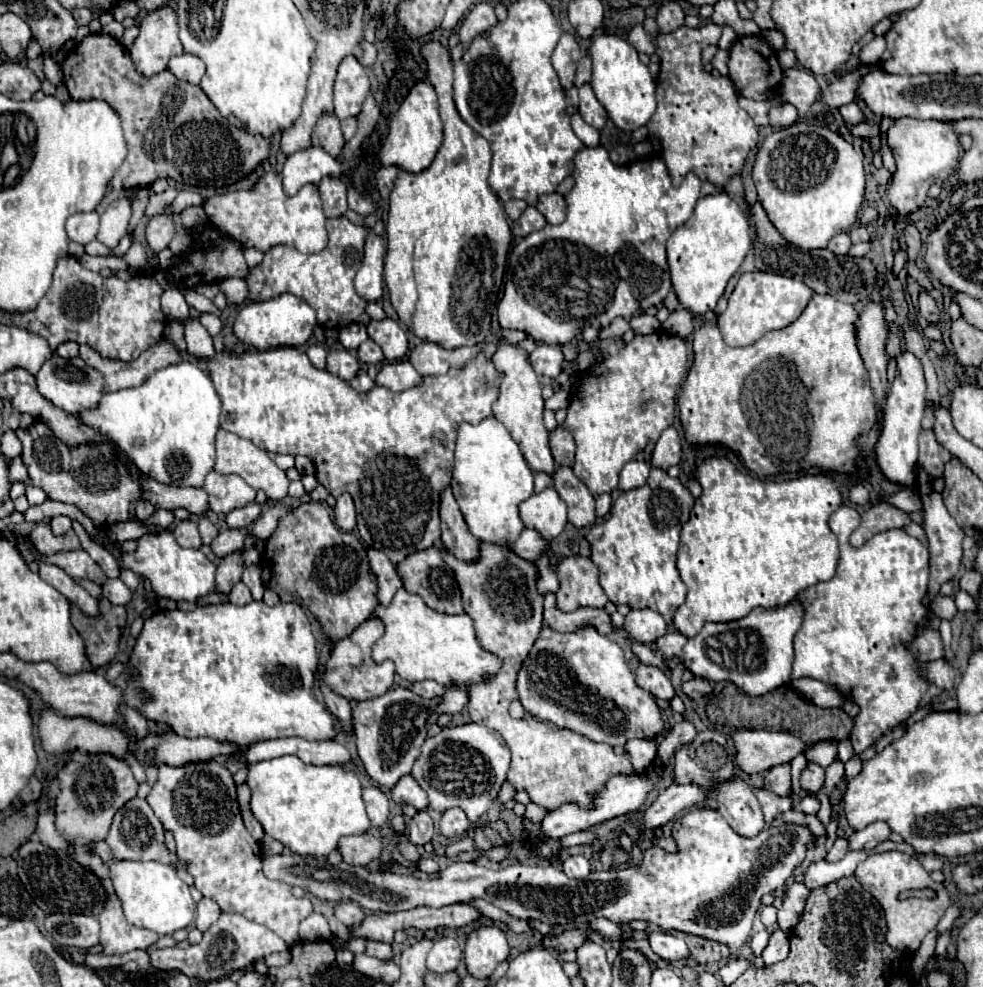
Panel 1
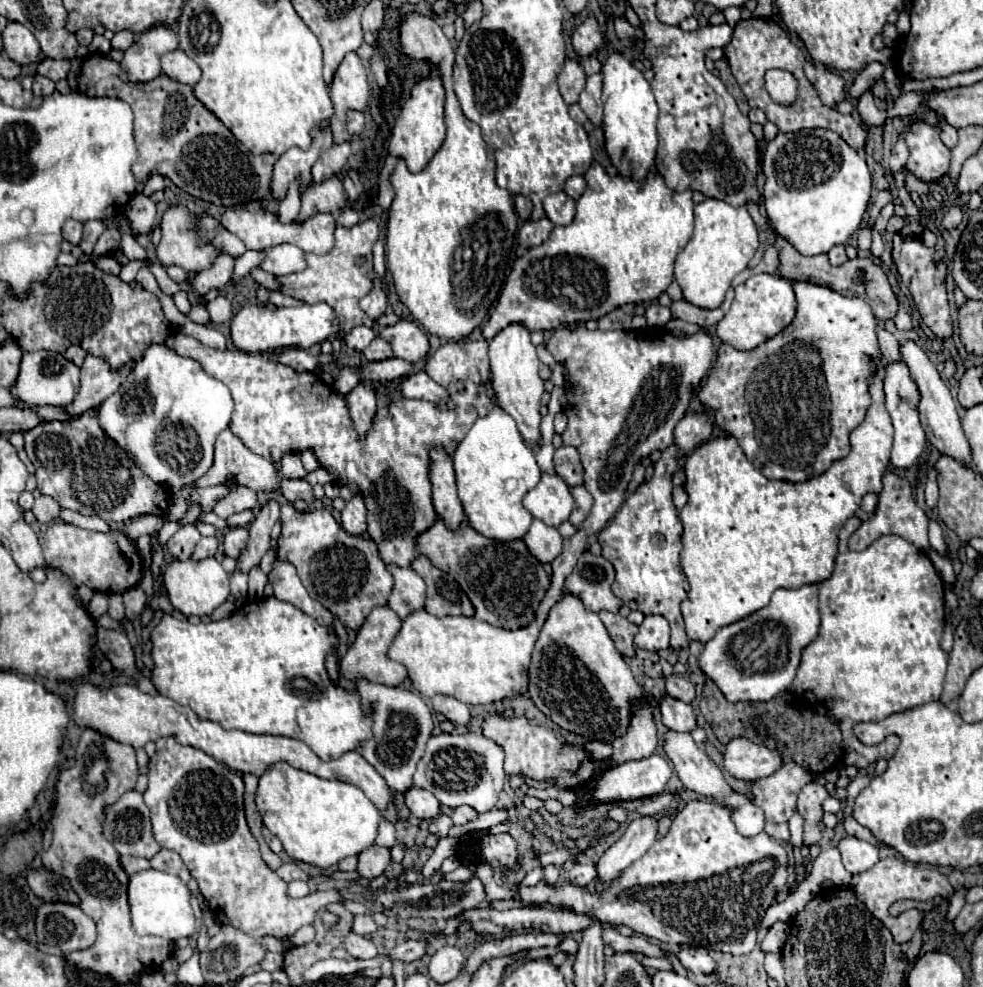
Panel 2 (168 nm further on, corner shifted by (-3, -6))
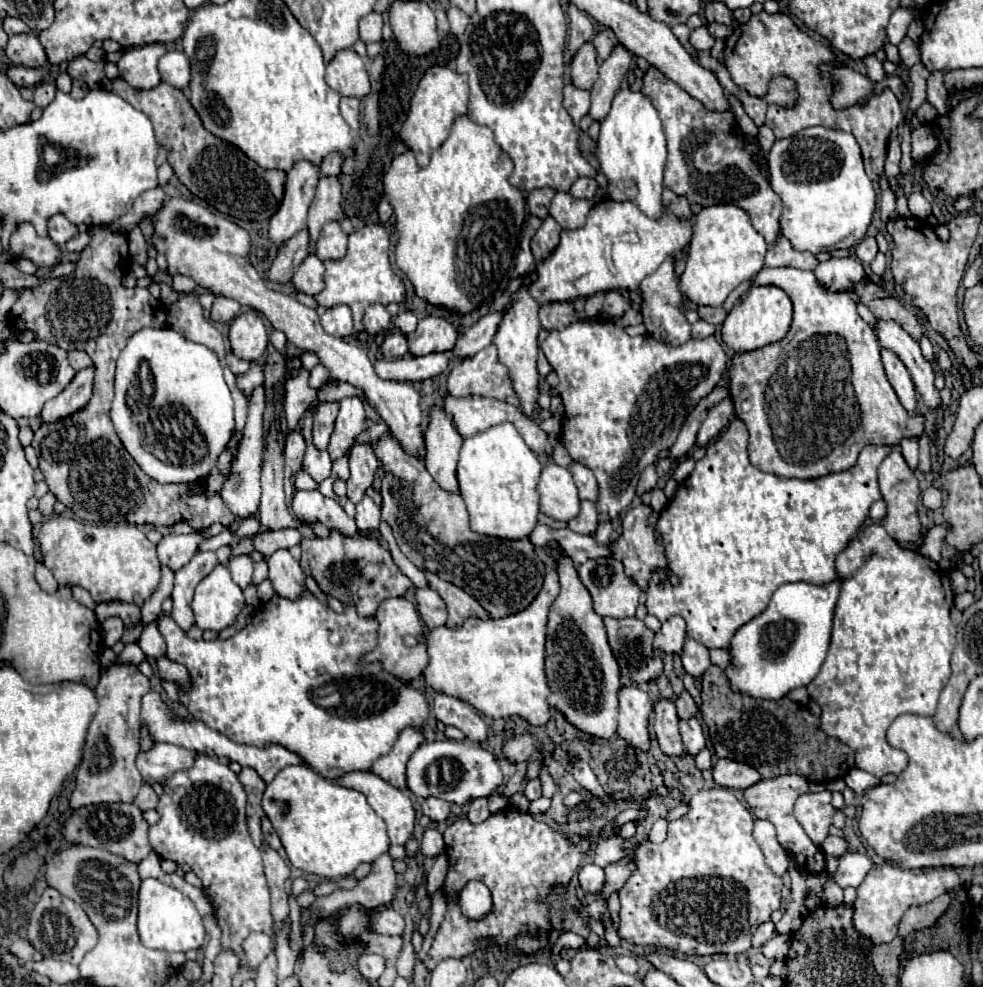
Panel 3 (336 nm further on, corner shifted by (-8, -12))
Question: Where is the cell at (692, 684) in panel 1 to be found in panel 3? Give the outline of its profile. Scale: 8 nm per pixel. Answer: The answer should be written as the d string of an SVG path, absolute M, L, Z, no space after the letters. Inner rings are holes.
M684 691L676 697L676 707L678 707L678 717L680 719L692 719L692 717L698 715L698 705L688 691Z

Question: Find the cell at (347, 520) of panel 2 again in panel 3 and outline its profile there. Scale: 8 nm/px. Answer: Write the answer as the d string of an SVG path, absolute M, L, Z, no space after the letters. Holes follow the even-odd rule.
M368 495L356 505L356 525L364 533L376 531L380 525L380 507Z

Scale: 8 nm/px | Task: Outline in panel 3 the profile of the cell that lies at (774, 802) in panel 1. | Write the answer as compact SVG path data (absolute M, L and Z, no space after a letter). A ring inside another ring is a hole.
M790 859L790 867L788 867L790 879L792 879L792 887L790 893L786 897L786 905L784 905L784 913L782 919L776 923L776 931L782 935L792 935L794 931L798 931L798 927L802 925L804 919L804 891L806 891L806 873L802 873L794 861Z

